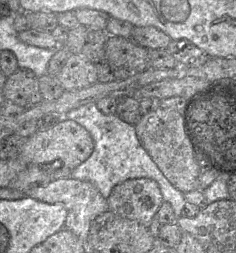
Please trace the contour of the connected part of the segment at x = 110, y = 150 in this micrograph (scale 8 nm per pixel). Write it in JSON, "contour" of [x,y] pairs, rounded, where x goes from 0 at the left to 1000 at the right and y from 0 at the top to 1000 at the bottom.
{"contour":[[[407,403],[356,411],[288,439],[271,466],[309,474],[352,498],[386,534],[398,589],[386,613],[314,664],[297,700],[390,723],[449,787],[475,747],[547,708],[631,704],[653,711],[682,755],[695,798],[716,802],[746,866],[767,854],[784,806],[780,763],[746,747],[691,692],[644,625],[593,569],[572,494],[542,490],[492,451],[445,451],[419,435]]]}

